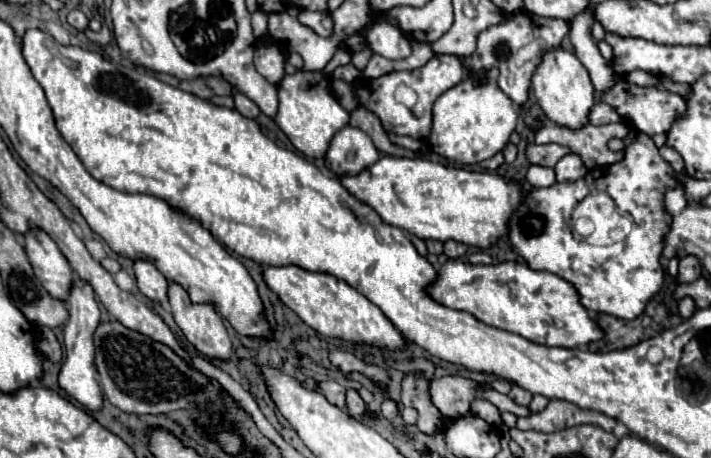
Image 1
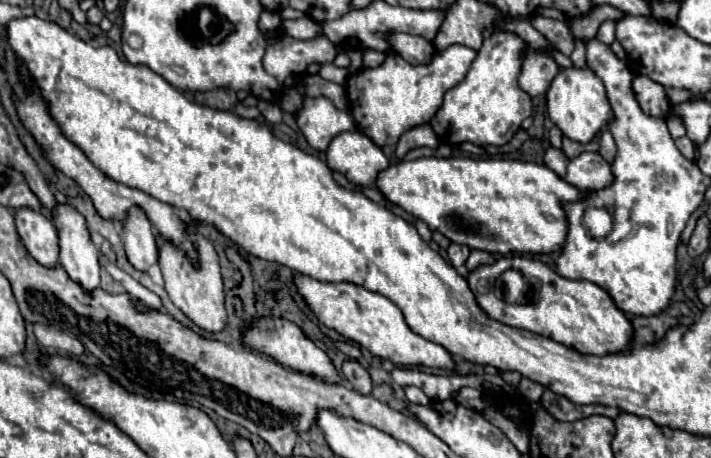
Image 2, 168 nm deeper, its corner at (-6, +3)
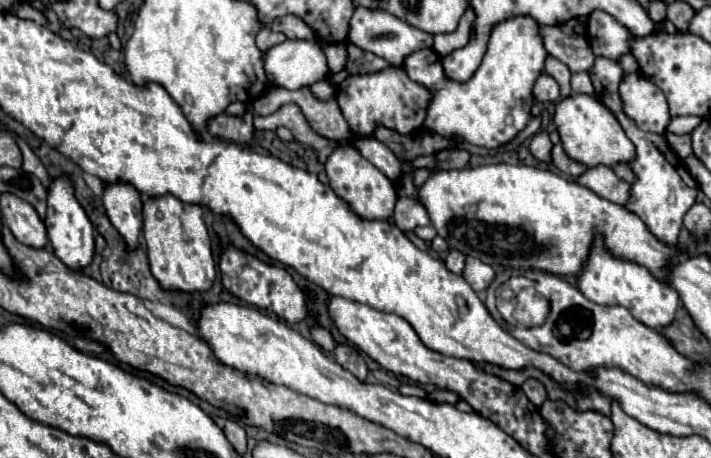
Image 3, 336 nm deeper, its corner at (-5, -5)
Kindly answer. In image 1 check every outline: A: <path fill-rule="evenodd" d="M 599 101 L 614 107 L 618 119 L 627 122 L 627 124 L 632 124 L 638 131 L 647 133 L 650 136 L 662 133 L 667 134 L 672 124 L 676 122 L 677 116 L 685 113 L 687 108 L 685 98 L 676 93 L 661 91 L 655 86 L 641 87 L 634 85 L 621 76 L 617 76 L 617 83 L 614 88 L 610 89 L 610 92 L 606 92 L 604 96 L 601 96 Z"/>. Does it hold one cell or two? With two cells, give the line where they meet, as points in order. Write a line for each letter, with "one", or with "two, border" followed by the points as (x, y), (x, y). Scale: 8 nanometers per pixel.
A: one

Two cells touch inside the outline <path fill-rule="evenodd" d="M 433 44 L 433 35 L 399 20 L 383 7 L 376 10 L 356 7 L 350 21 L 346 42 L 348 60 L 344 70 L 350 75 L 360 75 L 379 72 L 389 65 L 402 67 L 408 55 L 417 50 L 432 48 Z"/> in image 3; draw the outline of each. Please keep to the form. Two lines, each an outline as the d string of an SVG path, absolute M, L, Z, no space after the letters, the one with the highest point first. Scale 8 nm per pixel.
M356 7L350 21L350 30L348 34L348 43L355 44L358 48L371 52L389 62L389 65L402 67L404 59L417 50L432 48L434 37L423 30L414 28L404 20L399 20L387 12L383 7L376 10Z
M346 42L348 60L345 66L350 75L375 73L389 67L389 62L371 52L366 52L355 44Z

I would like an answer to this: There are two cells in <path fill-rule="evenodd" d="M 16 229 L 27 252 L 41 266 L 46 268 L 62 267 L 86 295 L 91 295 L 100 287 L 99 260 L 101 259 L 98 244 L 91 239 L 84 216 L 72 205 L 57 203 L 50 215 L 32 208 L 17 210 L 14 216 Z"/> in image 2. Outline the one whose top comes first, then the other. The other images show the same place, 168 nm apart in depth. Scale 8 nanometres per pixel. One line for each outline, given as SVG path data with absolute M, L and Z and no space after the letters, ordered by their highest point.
M57 203L54 211L50 213L53 224L58 229L60 246L60 265L65 270L69 278L72 279L86 295L91 295L94 290L100 287L99 260L101 259L98 244L91 239L84 216L74 209L72 205L62 205Z
M22 208L14 221L21 241L36 262L46 268L61 267L58 229L50 215Z

